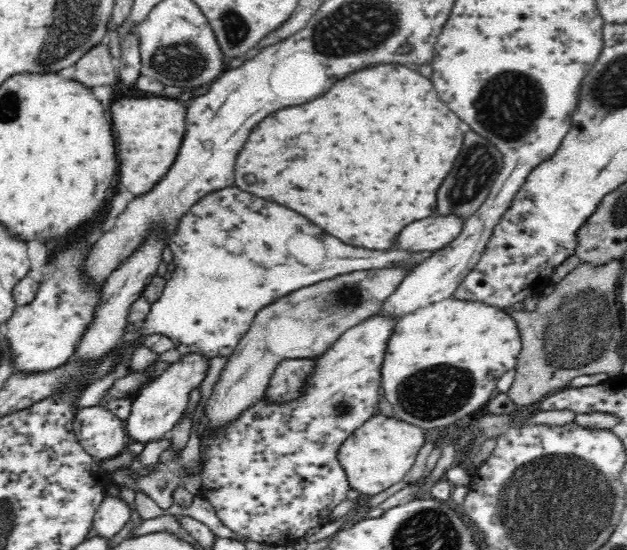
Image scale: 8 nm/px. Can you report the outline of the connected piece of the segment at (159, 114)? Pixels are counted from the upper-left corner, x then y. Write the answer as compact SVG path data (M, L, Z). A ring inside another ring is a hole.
M162 94L120 98L111 105L111 117L119 155L119 182L135 196L147 195L175 163L186 132L186 106Z

